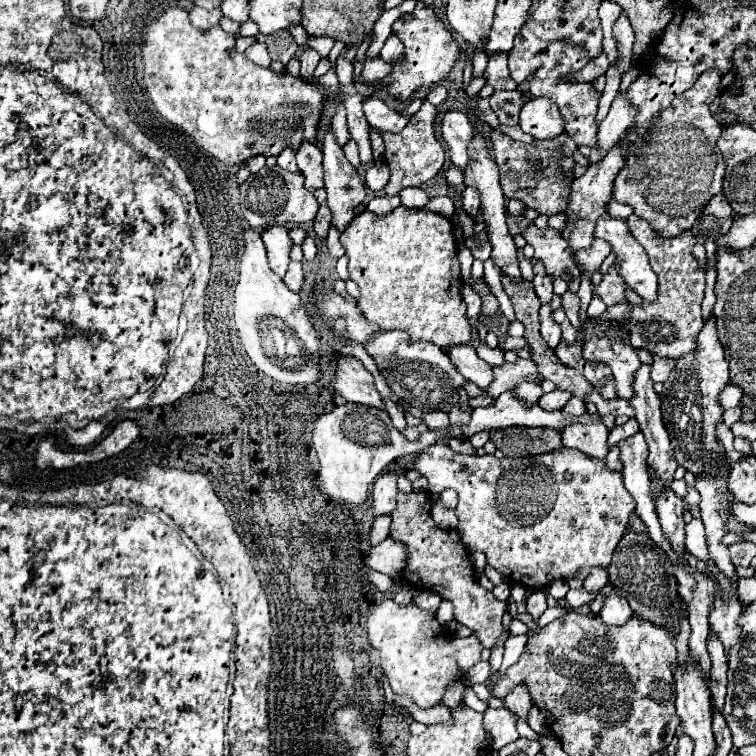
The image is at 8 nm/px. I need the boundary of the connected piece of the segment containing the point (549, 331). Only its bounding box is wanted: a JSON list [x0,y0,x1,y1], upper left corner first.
[540,304,562,348]

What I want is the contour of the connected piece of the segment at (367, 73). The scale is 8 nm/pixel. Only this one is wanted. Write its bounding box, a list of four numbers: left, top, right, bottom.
[362,56,392,82]

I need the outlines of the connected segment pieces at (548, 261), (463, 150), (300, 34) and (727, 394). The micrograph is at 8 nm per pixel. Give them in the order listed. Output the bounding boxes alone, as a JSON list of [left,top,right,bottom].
[[522,224,580,292],[442,110,474,172],[290,26,312,48],[720,386,744,410]]

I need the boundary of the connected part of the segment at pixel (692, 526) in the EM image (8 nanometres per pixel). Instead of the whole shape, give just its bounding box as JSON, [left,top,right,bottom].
[686,518,716,572]

